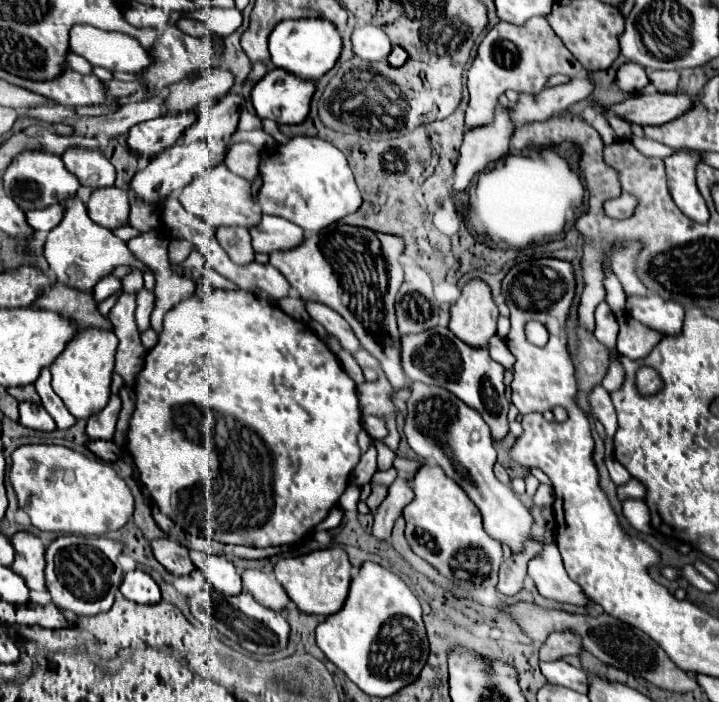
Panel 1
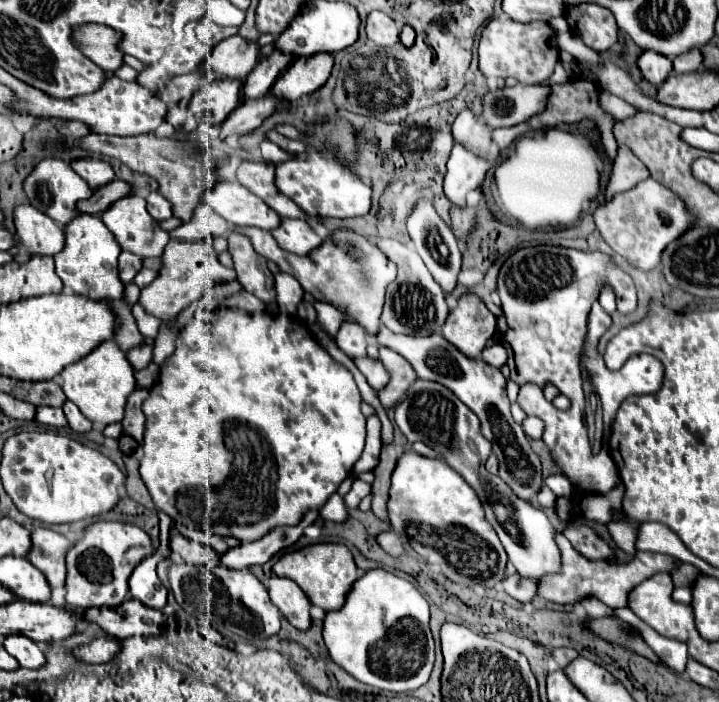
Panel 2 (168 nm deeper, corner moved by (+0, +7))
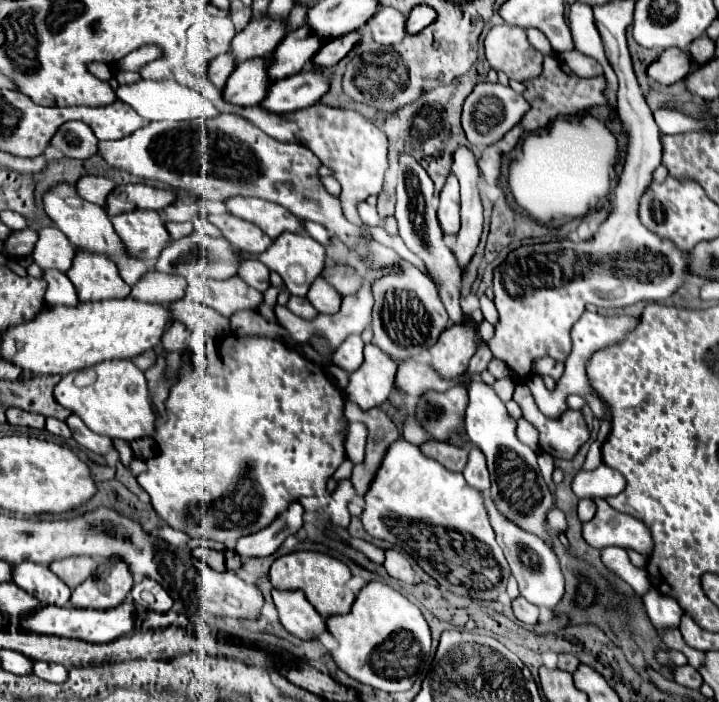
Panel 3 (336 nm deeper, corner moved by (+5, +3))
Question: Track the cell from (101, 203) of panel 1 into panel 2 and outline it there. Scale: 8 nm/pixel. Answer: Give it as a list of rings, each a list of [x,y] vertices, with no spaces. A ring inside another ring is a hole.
[[[131,193],[131,197],[119,199],[119,203],[115,203],[111,209],[101,213],[101,219],[111,229],[117,243],[121,245],[121,249],[125,249],[129,253],[135,253],[139,257],[161,257],[165,245],[169,243],[167,231],[163,231],[157,225],[157,221],[147,213],[145,199],[141,195],[137,195],[137,193]]]

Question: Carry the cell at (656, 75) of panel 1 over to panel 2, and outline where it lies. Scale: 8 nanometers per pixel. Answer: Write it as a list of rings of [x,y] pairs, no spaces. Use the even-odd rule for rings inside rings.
[[[693,49],[693,51],[683,53],[683,55],[673,59],[673,71],[675,73],[693,73],[693,71],[697,71],[701,67],[701,61],[703,61],[701,51]]]

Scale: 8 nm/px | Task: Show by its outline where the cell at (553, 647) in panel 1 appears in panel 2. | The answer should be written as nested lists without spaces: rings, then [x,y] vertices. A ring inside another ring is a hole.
[[[559,647],[559,649],[553,649],[551,651],[551,657],[559,663],[559,667],[563,669],[565,665],[569,665],[575,657],[577,657],[577,653],[575,653],[575,649],[571,649],[571,647]]]

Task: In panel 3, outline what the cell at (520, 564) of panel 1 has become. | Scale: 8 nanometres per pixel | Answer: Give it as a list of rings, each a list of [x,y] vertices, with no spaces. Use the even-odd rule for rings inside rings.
[[[518,597],[518,599],[512,603],[512,607],[514,607],[514,615],[516,615],[522,623],[526,623],[526,625],[536,625],[536,623],[538,623],[538,607],[532,605],[532,603],[528,603],[524,597]]]

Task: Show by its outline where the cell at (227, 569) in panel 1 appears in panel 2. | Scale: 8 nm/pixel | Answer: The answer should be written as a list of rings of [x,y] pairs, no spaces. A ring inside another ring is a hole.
[[[309,511],[303,521],[297,525],[297,527],[279,527],[279,529],[273,529],[271,533],[267,533],[265,537],[257,539],[257,541],[251,541],[251,543],[241,543],[233,549],[227,549],[227,553],[221,555],[221,563],[227,567],[227,569],[235,569],[235,571],[241,571],[253,563],[267,563],[277,551],[281,551],[283,547],[289,547],[293,545],[301,535],[303,535],[303,529],[309,527],[311,523],[315,523],[319,517],[317,511]]]

